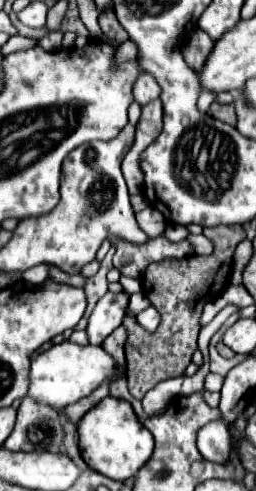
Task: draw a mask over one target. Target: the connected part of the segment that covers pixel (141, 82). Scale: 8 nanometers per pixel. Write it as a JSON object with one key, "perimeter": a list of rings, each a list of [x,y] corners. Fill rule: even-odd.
{"perimeter":[[[141,72],[141,76],[135,80],[133,94],[135,94],[135,102],[137,102],[139,106],[145,106],[145,104],[153,102],[155,98],[159,98],[161,88],[159,88],[159,84],[153,80],[153,76]]]}

